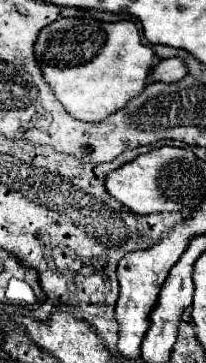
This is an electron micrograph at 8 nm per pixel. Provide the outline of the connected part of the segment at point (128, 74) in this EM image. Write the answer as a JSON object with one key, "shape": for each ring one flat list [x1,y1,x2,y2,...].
{"shape":[[60,18,38,34,36,56,56,98,68,114,84,122,104,120,126,106,128,100,144,92,150,76,156,82,178,82,188,72,180,58,158,62,154,50,142,44,138,28,130,20,100,22,94,18]]}

